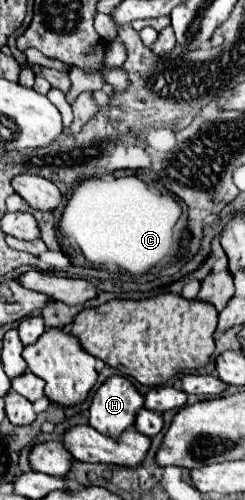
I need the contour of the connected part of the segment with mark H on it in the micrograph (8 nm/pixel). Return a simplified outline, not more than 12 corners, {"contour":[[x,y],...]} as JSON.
{"contour":[[122,375],[90,405],[90,425],[118,439],[134,425],[144,397]]}

